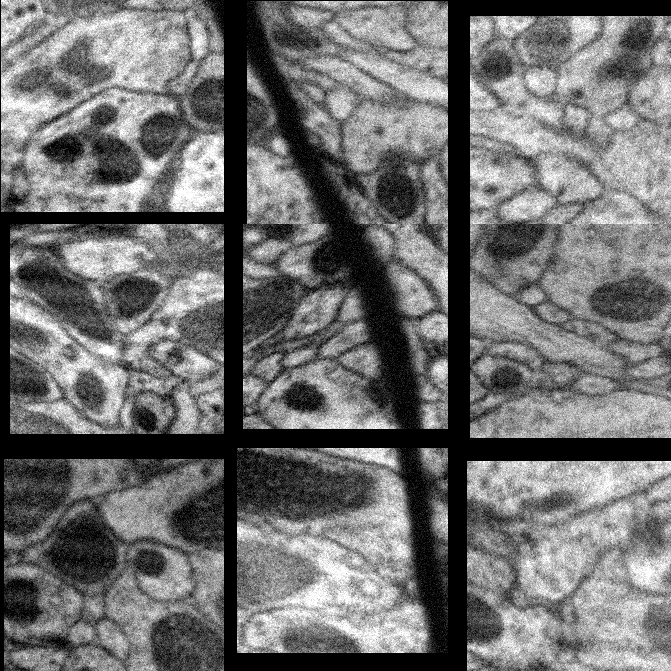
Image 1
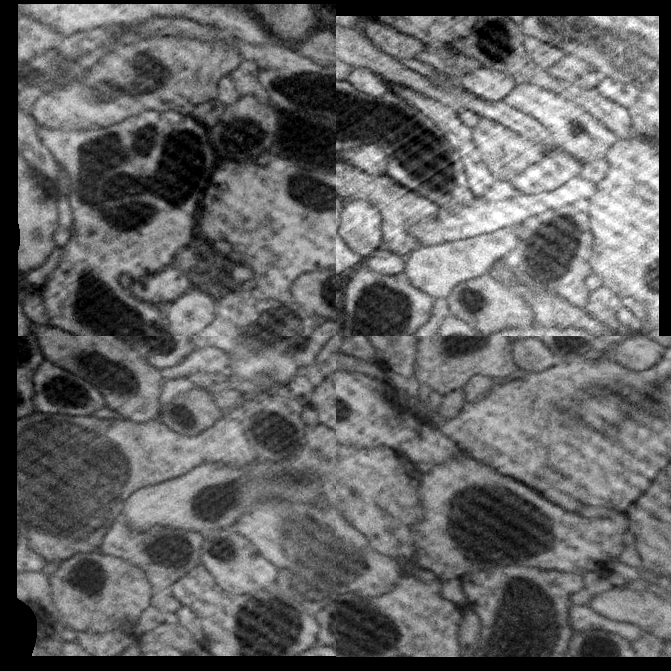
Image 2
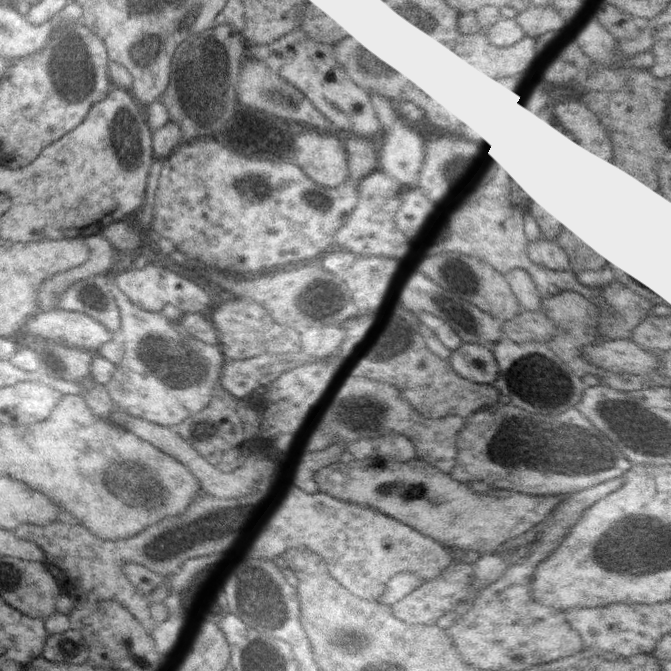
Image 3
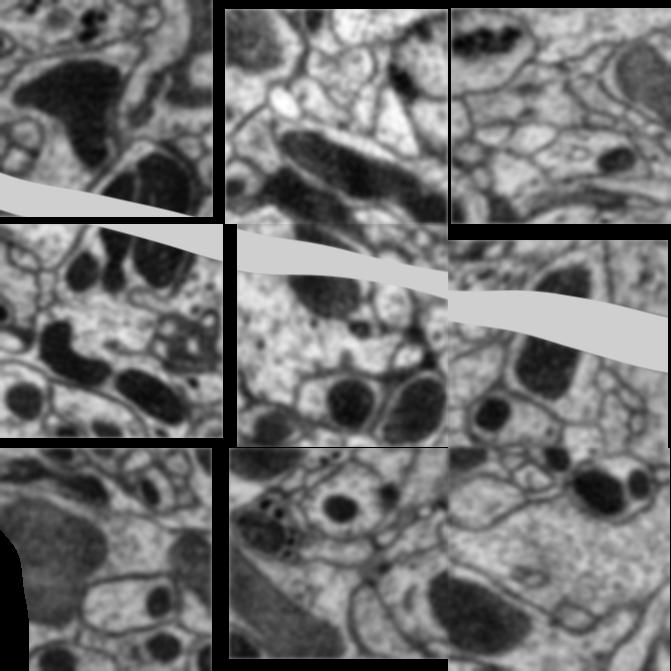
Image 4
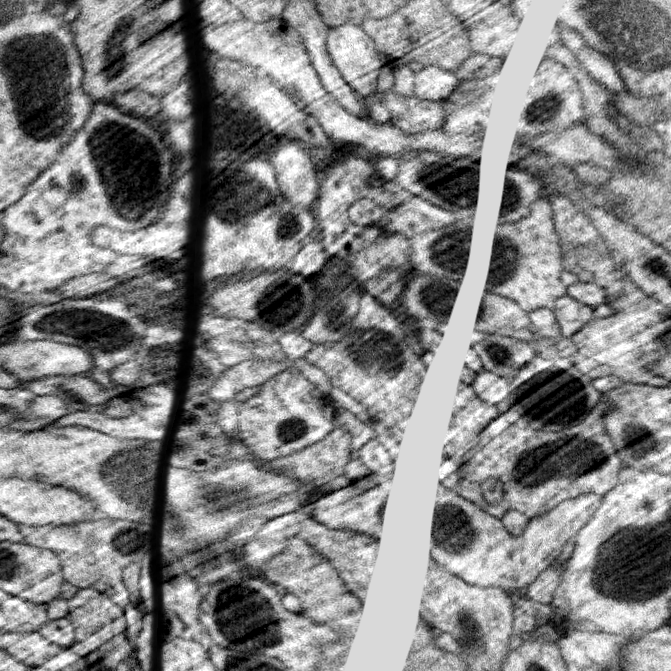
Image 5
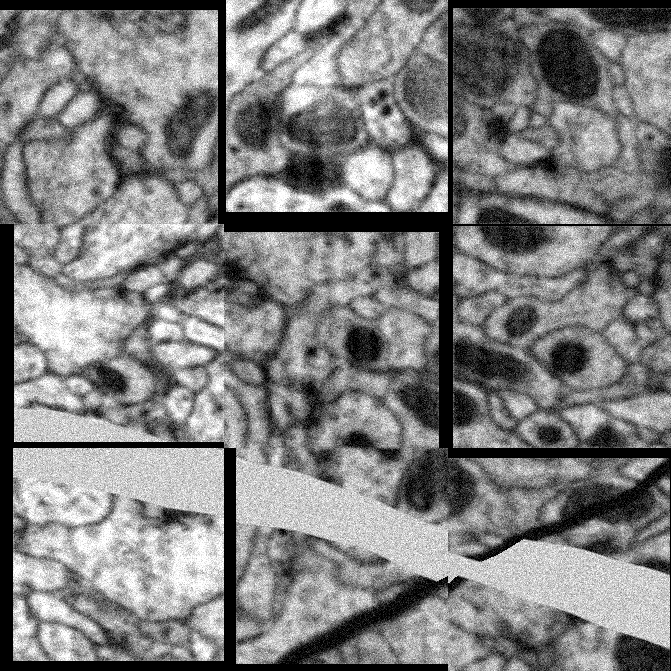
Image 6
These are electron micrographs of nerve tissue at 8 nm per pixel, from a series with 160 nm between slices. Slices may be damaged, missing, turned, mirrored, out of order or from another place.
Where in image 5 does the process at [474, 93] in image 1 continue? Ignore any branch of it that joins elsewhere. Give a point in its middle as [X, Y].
[435, 84]

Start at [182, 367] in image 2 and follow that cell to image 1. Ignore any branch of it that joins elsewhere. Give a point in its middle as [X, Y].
[185, 362]

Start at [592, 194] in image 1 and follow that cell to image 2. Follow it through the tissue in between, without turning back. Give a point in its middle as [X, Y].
[585, 139]

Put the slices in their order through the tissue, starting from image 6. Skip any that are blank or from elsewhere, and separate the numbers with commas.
6, 3, 5, 4, 2, 1

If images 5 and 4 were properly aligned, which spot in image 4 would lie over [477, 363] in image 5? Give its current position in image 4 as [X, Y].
[518, 457]

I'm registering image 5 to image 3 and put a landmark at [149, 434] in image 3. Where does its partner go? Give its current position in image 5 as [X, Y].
[150, 439]

